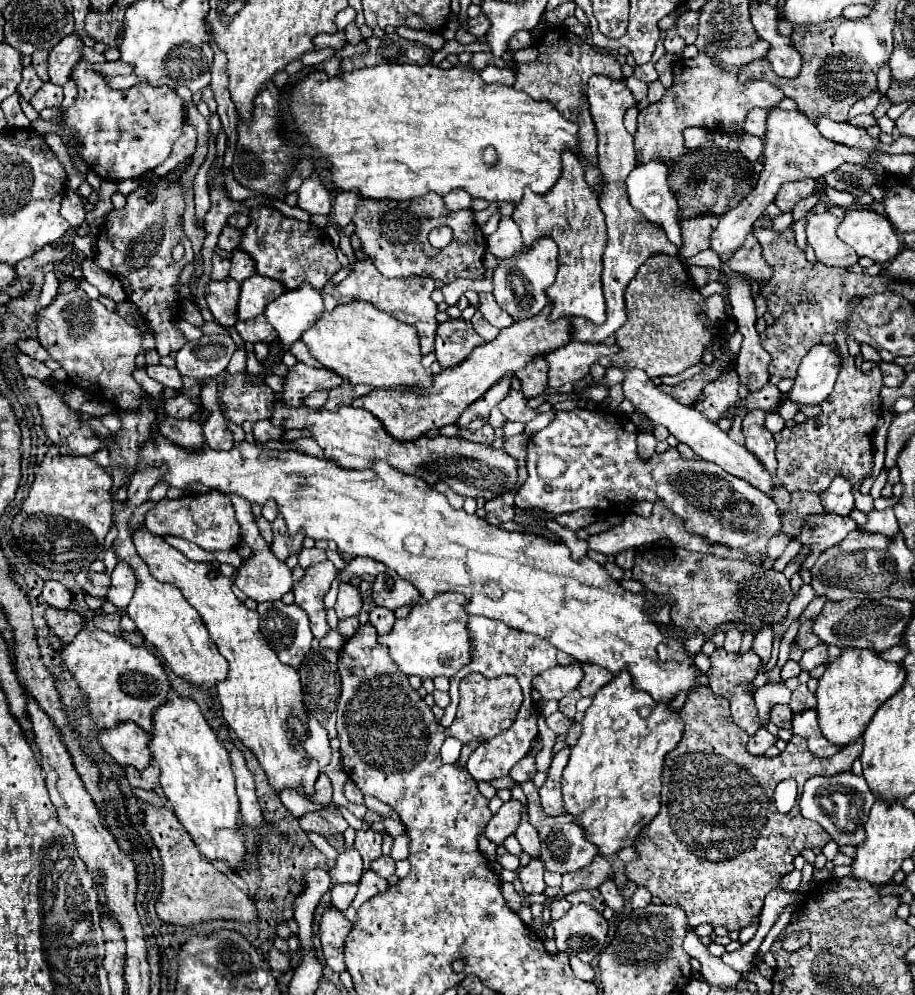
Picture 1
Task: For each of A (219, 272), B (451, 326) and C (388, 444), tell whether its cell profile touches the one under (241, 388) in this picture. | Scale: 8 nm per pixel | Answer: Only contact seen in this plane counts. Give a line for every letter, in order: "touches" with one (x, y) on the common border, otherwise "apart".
A: apart
B: apart
C: touches (272, 409)

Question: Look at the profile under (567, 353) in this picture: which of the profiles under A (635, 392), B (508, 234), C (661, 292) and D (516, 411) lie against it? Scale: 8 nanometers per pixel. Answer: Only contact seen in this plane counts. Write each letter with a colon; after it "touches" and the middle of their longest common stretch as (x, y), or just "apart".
A: apart
B: apart
C: touches (611, 355)
D: apart

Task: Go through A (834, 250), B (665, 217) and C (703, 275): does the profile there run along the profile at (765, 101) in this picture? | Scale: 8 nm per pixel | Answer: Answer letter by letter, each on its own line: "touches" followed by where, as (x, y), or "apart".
A: apart
B: touches (656, 160)
C: apart

